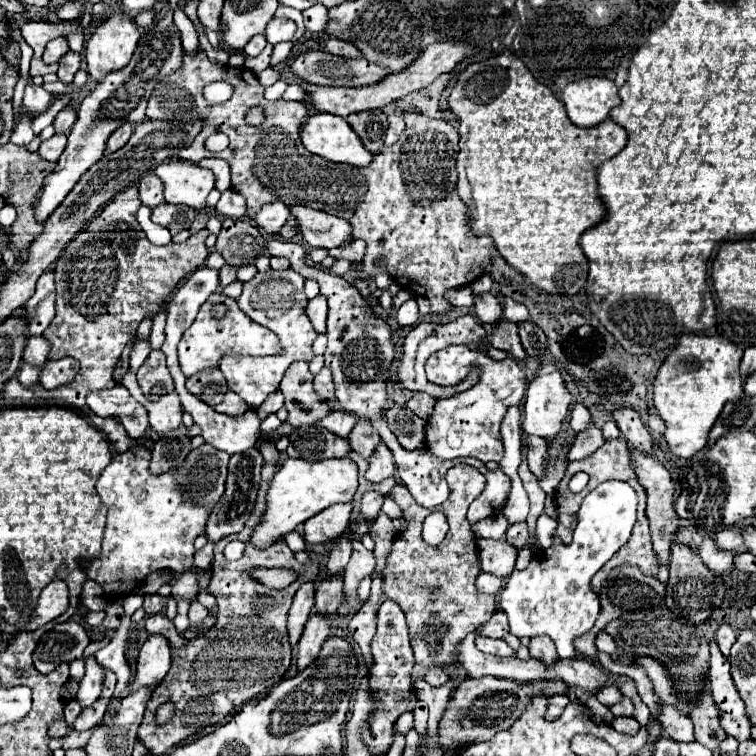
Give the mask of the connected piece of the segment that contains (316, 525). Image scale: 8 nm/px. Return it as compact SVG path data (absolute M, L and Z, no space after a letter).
M351 503L331 505L329 509L317 513L317 517L305 521L305 541L309 543L335 541L339 535L347 531L351 509L353 509Z

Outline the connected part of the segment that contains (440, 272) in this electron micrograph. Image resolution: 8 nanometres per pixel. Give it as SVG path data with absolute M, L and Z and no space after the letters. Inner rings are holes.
M203 51L195 57L185 55L183 65L157 85L147 103L147 117L207 119L207 125L191 147L179 153L181 159L191 163L199 163L203 157L225 159L231 167L233 189L247 199L249 217L255 215L263 203L279 199L289 207L305 205L351 221L353 239L365 239L367 243L363 273L373 277L379 269L387 269L402 288L412 287L413 294L427 297L431 301L431 313L449 311L451 305L443 293L451 287L473 283L491 265L493 239L473 235L467 205L455 191L459 133L443 119L407 113L401 137L391 147L383 147L373 155L367 167L359 169L345 163L331 163L305 151L299 139L299 129L309 117L307 103L265 99L263 87L253 71L247 67L219 67L211 63ZM211 81L227 81L233 85L233 97L221 105L209 107L201 91ZM253 105L265 107L265 125L245 125L243 115ZM217 131L229 135L231 143L221 153L209 153L203 141ZM377 259L383 259L381 267L375 265Z

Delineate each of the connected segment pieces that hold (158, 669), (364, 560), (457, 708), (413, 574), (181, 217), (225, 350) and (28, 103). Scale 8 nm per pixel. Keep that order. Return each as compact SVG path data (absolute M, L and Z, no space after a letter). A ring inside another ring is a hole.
M151 635L139 651L135 677L131 683L131 693L141 687L155 687L163 681L165 673L171 667L171 647L169 641L161 635Z
M355 535L353 539L353 555L351 561L345 567L343 573L343 591L347 597L347 605L351 609L359 609L361 603L357 599L357 585L363 577L367 577L369 573L373 573L375 569L375 555L371 551L367 551L361 543L359 543L359 535Z
M489 675L481 679L463 679L457 685L455 693L449 697L449 703L439 721L437 745L441 747L443 753L451 753L453 749L459 749L463 745L489 741L495 733L509 729L515 723L515 719L523 713L529 699L533 695L541 695L543 691L547 691L549 697L555 693L565 695L565 685L561 681L535 681L529 685L519 685Z
M455 465L447 471L447 483L451 489L449 499L433 509L425 509L413 501L413 495L403 485L395 485L391 491L391 497L403 509L407 527L397 533L391 553L385 561L383 591L385 597L398 603L407 617L411 647L417 659L413 667L413 681L423 679L423 673L429 667L449 667L455 663L457 643L475 627L489 621L489 617L497 611L495 597L481 595L475 589L475 579L481 573L481 567L477 561L475 535L465 517L471 501L481 495L485 477L469 465ZM433 511L441 511L449 521L449 535L437 547L427 545L421 539L423 519Z
M163 201L153 209L151 219L153 219L153 223L167 227L171 231L171 235L175 235L175 233L191 227L191 223L195 219L195 211L189 209L187 205L171 205L171 203Z
M213 293L199 309L197 319L193 321L193 325L183 333L181 341L179 341L179 365L181 371L185 373L185 377L191 377L203 369L211 369L217 367L221 355L281 355L281 343L279 337L269 331L263 325L257 325L255 321L251 321L239 307L235 299L229 299L221 293ZM215 305L227 305L227 313L217 319L213 317L211 309Z
M27 83L25 95L23 95L23 107L29 113L43 113L51 105L51 95L33 83Z

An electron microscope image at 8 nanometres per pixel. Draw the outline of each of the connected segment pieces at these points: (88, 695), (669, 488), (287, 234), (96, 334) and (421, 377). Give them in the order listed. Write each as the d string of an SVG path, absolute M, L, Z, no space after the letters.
M87 657L87 671L77 691L77 701L81 707L89 707L95 703L95 699L99 699L99 693L103 687L103 675L105 675L105 669L97 665L93 657Z
M629 447L631 453L633 453L633 469L637 473L637 479L641 481L641 485L645 487L645 493L647 493L647 507L645 507L645 515L649 519L649 529L651 529L651 543L653 543L653 549L655 553L663 559L663 561L669 561L669 549L671 549L671 543L673 543L673 535L675 531L679 529L679 517L675 515L675 509L673 509L673 501L675 501L675 495L673 495L673 481L671 481L671 475L669 471L657 461L657 457L653 455L645 455L633 447Z
M289 217L287 219L287 223L283 225L283 229L281 229L281 239L285 239L285 241L291 241L291 239L295 239L295 235L299 233L299 229L297 229L297 219L295 217Z
M133 185L123 189L95 219L91 219L85 231L77 233L55 261L57 315L45 329L45 339L53 345L49 359L69 355L81 363L81 369L69 385L55 391L41 391L41 395L37 393L37 399L51 399L87 413L85 417L107 435L117 453L127 451L135 445L135 441L127 437L119 421L103 421L85 409L85 397L89 391L115 385L113 367L117 365L125 345L135 339L139 323L145 317L153 319L177 285L197 267L203 267L209 255L205 247L205 239L209 235L207 229L193 233L187 243L170 242L163 247L149 243L135 219L139 207L141 201L137 187Z
M463 315L463 317L457 317L453 323L419 323L417 327L411 329L411 333L407 335L405 343L403 343L403 357L397 361L397 373L393 375L393 381L401 385L401 389L407 389L407 391L423 391L423 393L429 393L431 397L435 399L441 399L441 397L453 397L455 393L451 391L453 387L439 387L439 385L431 385L427 379L425 379L425 361L439 349L445 349L449 345L467 345L469 349L473 351L485 351L489 341L487 341L487 333L485 329L475 323L475 317L471 315Z

